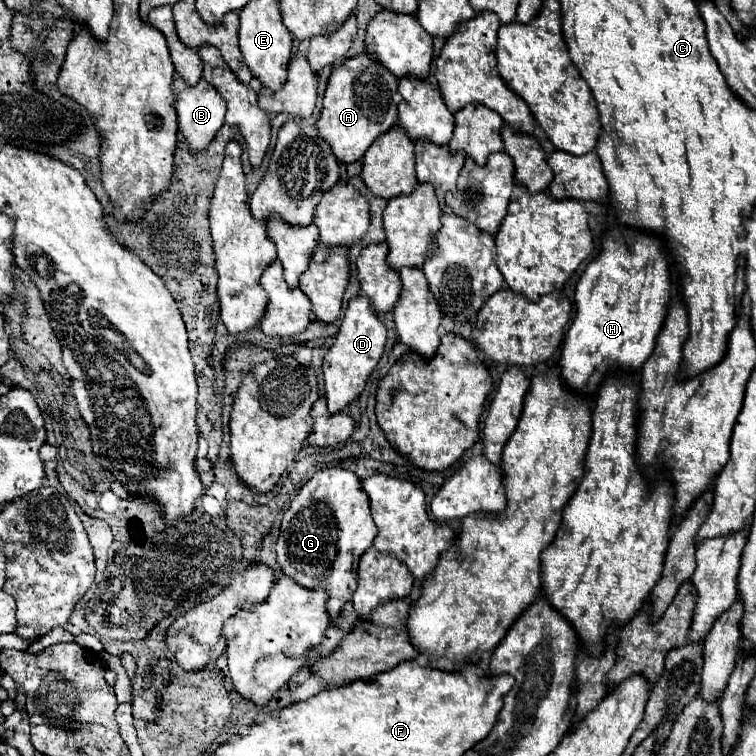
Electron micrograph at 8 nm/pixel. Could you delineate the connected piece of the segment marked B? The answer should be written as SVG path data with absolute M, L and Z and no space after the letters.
M175 76L173 88L177 94L177 116L179 116L179 138L183 138L193 152L199 152L209 146L209 142L215 138L217 130L225 124L225 100L219 96L219 92L205 80L201 78L195 86L187 86L185 80Z

